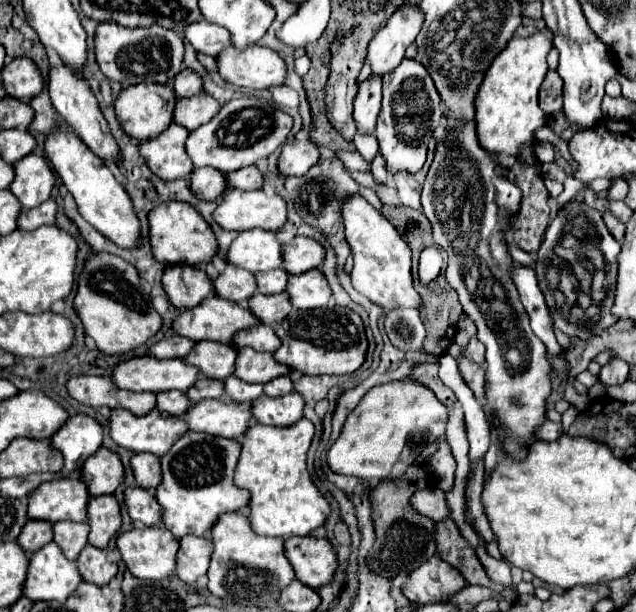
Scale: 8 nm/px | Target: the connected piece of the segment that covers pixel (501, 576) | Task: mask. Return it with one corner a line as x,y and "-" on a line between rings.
483,545
477,549
477,557
481,559
481,563
483,563
483,567
485,567
487,575
489,575
495,583
499,583
499,585
503,585
503,587
511,587
511,589
513,589
511,565
509,565
509,563
505,563
505,561
497,561
497,559
491,559
491,557
487,555
487,551
483,549

